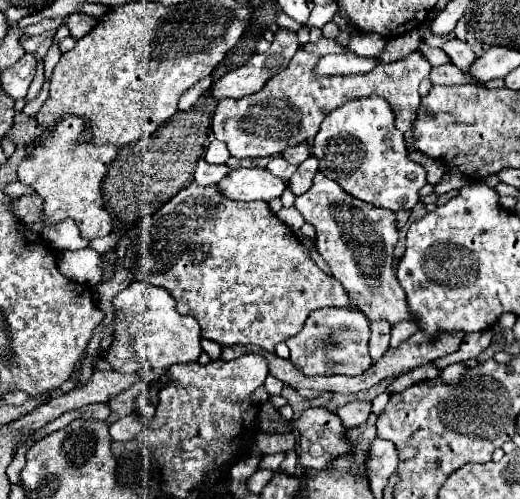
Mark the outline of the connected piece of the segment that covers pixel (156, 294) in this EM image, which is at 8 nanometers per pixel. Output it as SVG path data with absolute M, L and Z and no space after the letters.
M130 283L124 291L114 297L116 313L128 321L130 335L134 335L136 359L144 369L170 369L176 363L194 363L202 355L200 347L200 325L194 317L180 315L176 311L174 297L160 287L146 283Z

